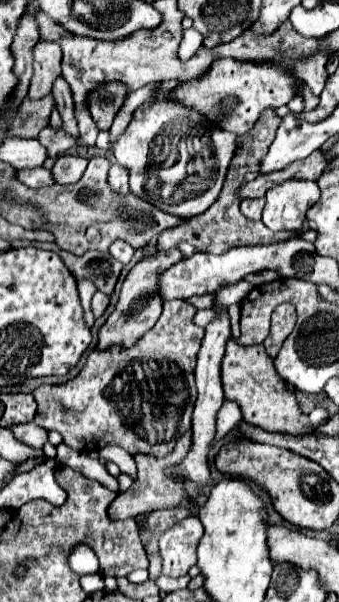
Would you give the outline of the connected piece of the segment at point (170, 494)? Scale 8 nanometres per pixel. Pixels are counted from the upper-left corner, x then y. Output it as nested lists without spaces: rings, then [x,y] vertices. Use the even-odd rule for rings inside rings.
[[[189,429],[178,439],[176,447],[174,447],[174,453],[164,457],[164,459],[156,459],[152,455],[144,455],[144,453],[134,453],[134,461],[138,465],[138,481],[124,493],[120,493],[108,507],[108,515],[112,519],[130,519],[130,517],[136,517],[140,513],[146,513],[146,511],[156,511],[156,509],[166,509],[166,507],[176,507],[176,505],[186,505],[194,511],[194,505],[186,499],[186,491],[184,491],[184,485],[182,483],[176,483],[176,481],[170,481],[164,471],[172,465],[178,465],[182,463],[182,459],[186,457],[191,445],[192,431]]]

